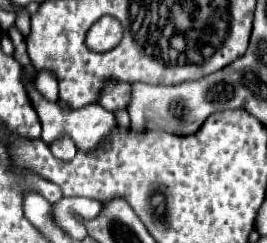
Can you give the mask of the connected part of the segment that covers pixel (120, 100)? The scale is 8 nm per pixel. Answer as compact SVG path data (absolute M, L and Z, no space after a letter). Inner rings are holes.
M109 79L103 85L103 91L99 93L99 105L105 107L107 111L115 111L121 107L127 107L127 99L129 99L129 83L117 81L117 79Z

